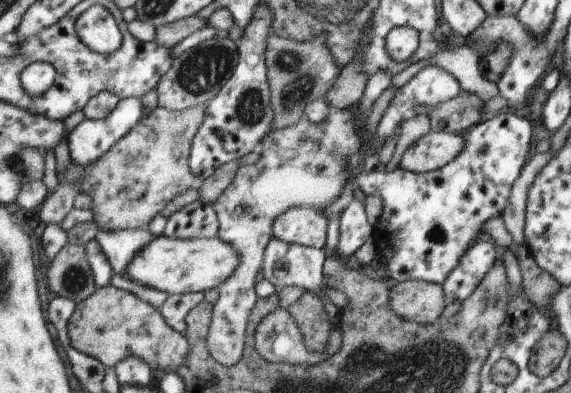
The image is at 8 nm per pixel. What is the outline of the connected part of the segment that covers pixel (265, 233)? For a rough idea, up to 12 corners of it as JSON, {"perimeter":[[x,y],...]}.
{"perimeter":[[332,107],[270,132],[214,203],[241,266],[219,287],[210,352],[244,356],[275,221],[354,180],[358,124]]}

